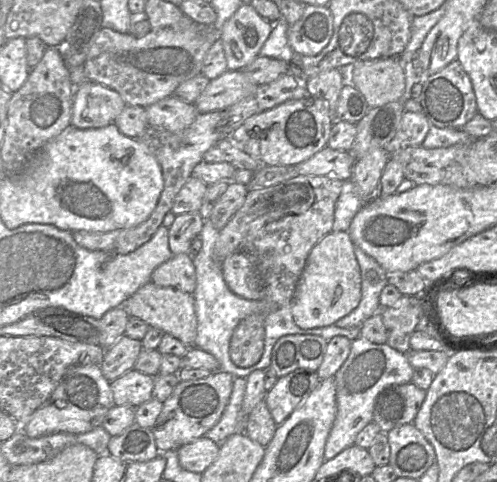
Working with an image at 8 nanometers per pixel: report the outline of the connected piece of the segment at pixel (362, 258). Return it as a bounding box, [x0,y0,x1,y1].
[336,247,388,328]

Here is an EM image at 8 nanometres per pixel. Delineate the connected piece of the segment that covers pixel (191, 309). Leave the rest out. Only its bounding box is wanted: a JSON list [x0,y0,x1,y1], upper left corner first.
[121,281,197,348]

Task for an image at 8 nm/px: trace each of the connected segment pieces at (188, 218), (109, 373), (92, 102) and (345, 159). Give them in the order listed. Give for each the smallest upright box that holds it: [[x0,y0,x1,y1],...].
[[169,213,205,255],[101,335,143,381],[71,80,127,128],[296,146,356,181]]

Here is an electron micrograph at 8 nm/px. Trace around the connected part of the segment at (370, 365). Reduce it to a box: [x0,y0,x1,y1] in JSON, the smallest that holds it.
[324,337,414,460]

